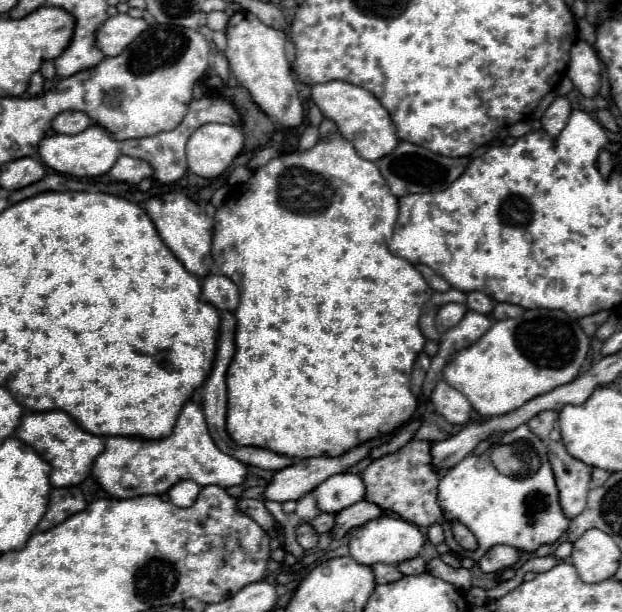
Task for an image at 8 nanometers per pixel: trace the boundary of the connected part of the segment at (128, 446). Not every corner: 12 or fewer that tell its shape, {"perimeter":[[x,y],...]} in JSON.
{"perimeter":[[189,401],[165,439],[107,437],[91,473],[117,499],[177,481],[241,485]]}

